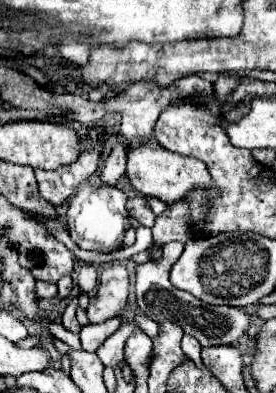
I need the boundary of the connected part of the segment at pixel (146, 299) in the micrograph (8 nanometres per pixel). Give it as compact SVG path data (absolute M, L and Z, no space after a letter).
M168 242L162 246L162 256L158 260L150 260L146 264L138 264L136 266L136 300L138 300L138 308L146 314L152 316L154 322L176 322L184 328L186 334L194 336L202 346L218 346L218 344L236 344L238 338L242 334L248 332L248 328L252 326L252 316L248 312L244 312L242 308L234 308L234 306L210 306L202 300L198 300L196 296L182 292L178 288L174 288L168 280L168 272L172 268L172 264L180 258L184 250L184 244L180 242Z

